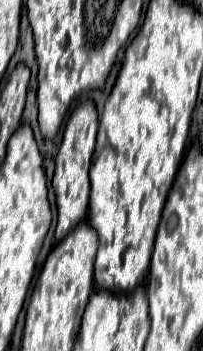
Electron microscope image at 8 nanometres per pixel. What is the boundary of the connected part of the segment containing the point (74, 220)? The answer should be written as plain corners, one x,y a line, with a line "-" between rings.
83,105
83,111
73,111
65,133
63,143
59,147
59,153
55,157
55,175
53,175
53,189
57,195
57,209
59,209
59,223
55,229
55,241
59,243
77,223
85,221
87,217
87,205
89,205
89,167
91,157
95,149
95,137
97,137
97,111
93,111
93,105

